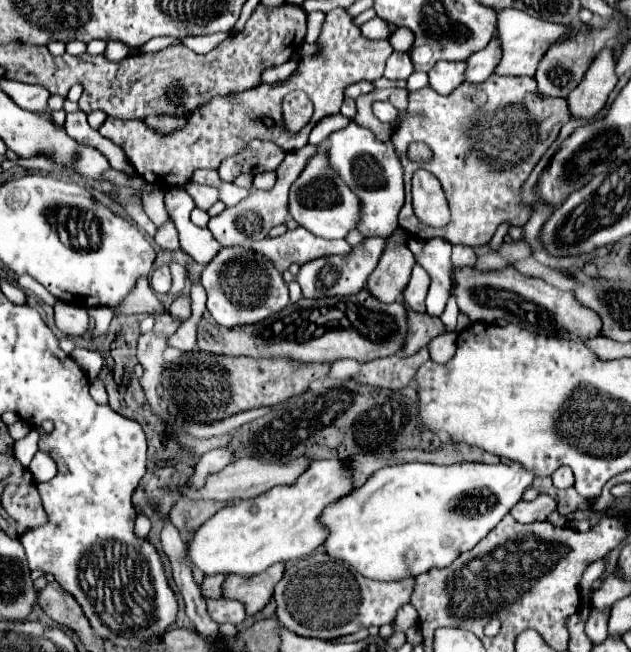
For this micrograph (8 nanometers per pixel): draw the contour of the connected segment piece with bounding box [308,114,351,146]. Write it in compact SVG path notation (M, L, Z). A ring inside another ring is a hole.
M333 114L333 116L321 118L311 130L308 142L317 146L324 140L327 140L333 132L345 128L349 122L351 122L351 120L349 120L349 118L343 118L343 114Z

